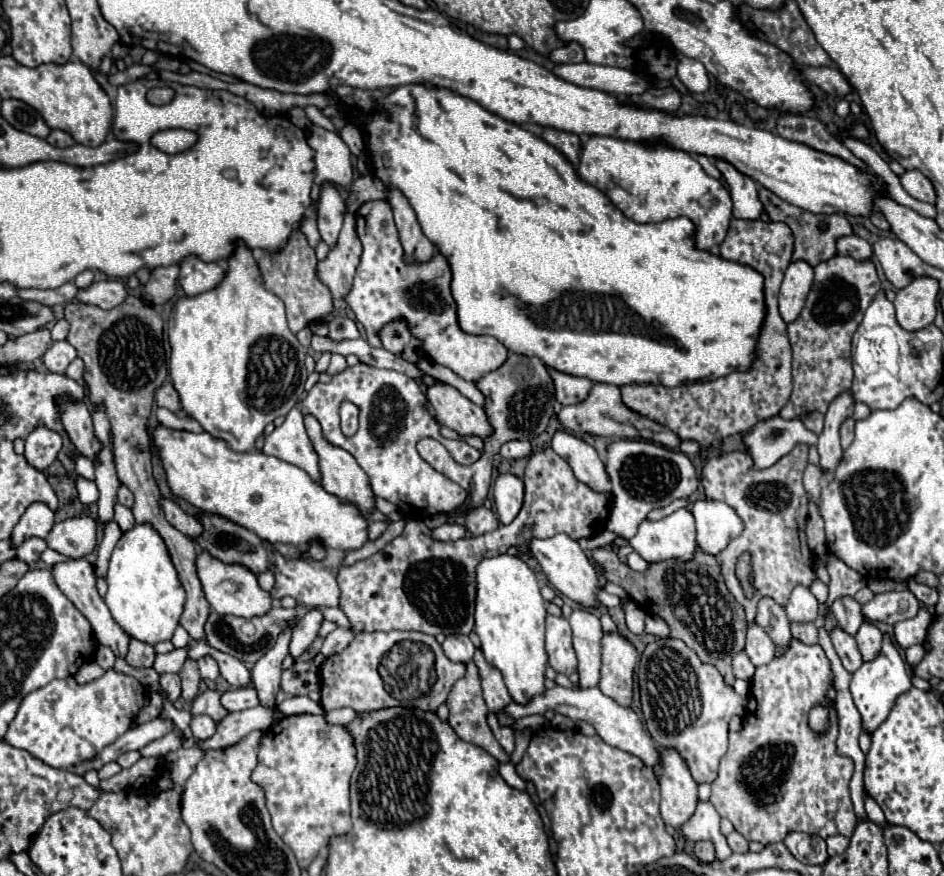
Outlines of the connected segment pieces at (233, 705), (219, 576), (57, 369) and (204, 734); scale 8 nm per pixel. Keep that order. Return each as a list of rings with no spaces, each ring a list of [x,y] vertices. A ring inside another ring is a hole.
[[[231,689],[231,691],[225,691],[221,695],[221,705],[233,713],[233,711],[243,711],[243,709],[251,709],[251,707],[257,707],[259,701],[257,701],[257,693],[253,693],[253,689]]]
[[[201,551],[197,555],[197,577],[201,581],[201,587],[205,591],[205,597],[213,611],[219,615],[237,615],[237,617],[255,617],[261,613],[267,613],[271,609],[271,593],[263,591],[257,583],[257,575],[239,563],[223,563],[221,559],[209,555],[207,551]]]
[[[59,341],[59,343],[53,343],[47,353],[43,355],[43,365],[47,371],[53,371],[53,373],[65,373],[67,365],[77,357],[77,351],[73,345],[69,345],[67,341]]]
[[[195,715],[191,723],[191,731],[195,739],[207,739],[215,733],[215,721],[209,715]]]

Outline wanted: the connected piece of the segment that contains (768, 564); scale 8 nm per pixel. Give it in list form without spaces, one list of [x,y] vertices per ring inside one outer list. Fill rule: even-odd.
[[[797,445],[789,455],[785,455],[777,465],[769,469],[753,469],[753,463],[747,453],[733,451],[725,453],[721,457],[709,459],[701,473],[701,483],[705,487],[705,495],[709,501],[723,501],[731,505],[737,515],[743,519],[745,529],[743,533],[729,543],[725,551],[717,555],[721,561],[721,573],[725,577],[727,589],[731,595],[745,607],[747,621],[755,621],[757,603],[763,597],[771,597],[779,605],[787,605],[789,595],[793,587],[803,585],[811,587],[811,583],[817,579],[813,569],[813,551],[807,545],[805,535],[805,523],[807,523],[807,493],[803,489],[801,477],[807,467],[807,445]],[[749,551],[751,553],[751,565],[753,565],[753,585],[757,593],[753,599],[745,599],[741,585],[735,577],[735,563],[737,557]]]

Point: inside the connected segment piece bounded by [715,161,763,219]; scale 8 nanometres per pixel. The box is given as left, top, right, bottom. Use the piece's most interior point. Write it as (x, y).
(744, 191)

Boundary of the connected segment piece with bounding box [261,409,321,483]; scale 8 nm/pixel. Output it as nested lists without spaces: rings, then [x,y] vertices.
[[[291,409],[285,417],[285,423],[281,427],[275,427],[275,431],[265,437],[265,445],[261,451],[285,463],[297,465],[315,483],[321,481],[319,457],[311,445],[311,439],[307,437],[303,413],[299,409]]]

